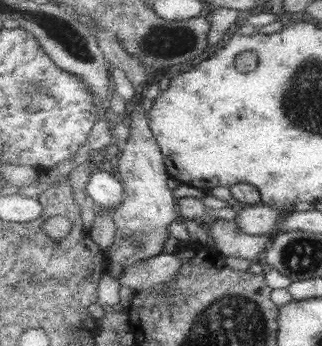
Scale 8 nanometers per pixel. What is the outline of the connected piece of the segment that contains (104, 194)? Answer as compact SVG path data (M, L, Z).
M99 171L91 177L86 193L109 209L118 208L126 199L124 181L106 171Z

